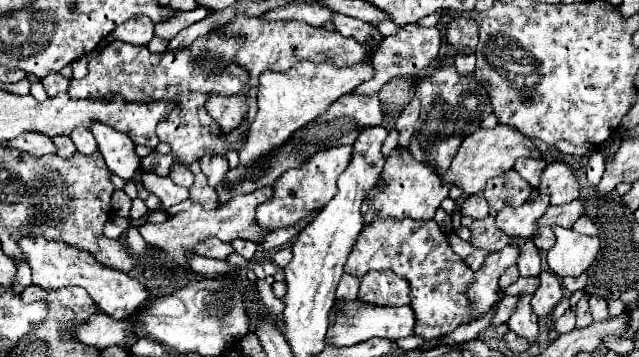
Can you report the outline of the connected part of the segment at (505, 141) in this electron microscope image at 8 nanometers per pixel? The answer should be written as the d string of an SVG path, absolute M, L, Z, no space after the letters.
M497 123L493 129L477 129L463 139L455 159L451 161L451 167L443 175L443 181L461 187L467 195L473 195L483 191L491 177L511 171L519 157L543 157L543 153L539 149L531 149L531 139L527 139L519 129L513 129L511 125Z

